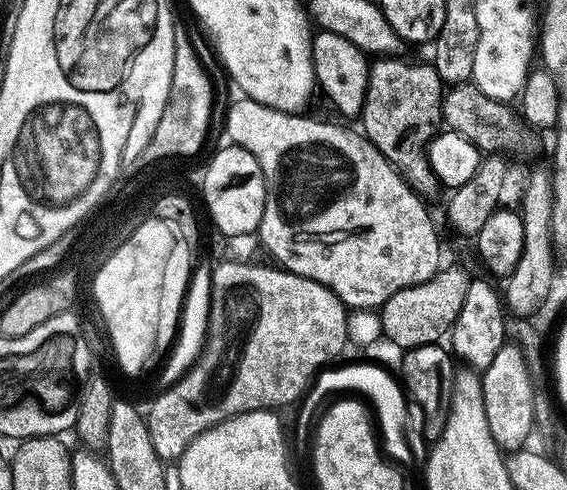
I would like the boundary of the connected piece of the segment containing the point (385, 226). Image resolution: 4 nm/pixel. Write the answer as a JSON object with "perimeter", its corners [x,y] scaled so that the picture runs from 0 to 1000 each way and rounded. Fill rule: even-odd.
{"perimeter":[[[437,198],[413,202],[404,214],[404,229],[397,235],[397,267],[404,273],[402,290],[413,300],[436,304],[436,312],[443,312],[443,320],[450,320],[450,329],[457,329],[457,345],[464,345],[467,424],[457,465],[460,496],[490,529],[483,531],[501,551],[541,565],[549,573],[563,573],[563,582],[570,582],[593,602],[600,602],[601,616],[616,631],[670,631],[691,600],[714,586],[735,584],[772,555],[781,537],[778,533],[778,488],[771,482],[771,463],[764,457],[755,427],[750,424],[755,422],[751,408],[714,376],[713,361],[690,339],[683,320],[675,320],[675,312],[668,312],[668,304],[661,304],[661,296],[653,284],[646,284],[635,265],[624,263],[621,267],[616,259],[600,259],[594,251],[571,251],[566,243],[543,243],[543,233],[538,231],[478,222]],[[524,365],[531,365],[533,378],[547,382],[552,390],[566,388],[566,406],[573,412],[566,431],[552,431],[547,439],[534,441],[533,447],[524,447]]]}

